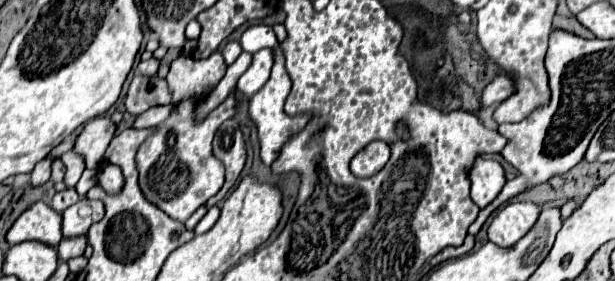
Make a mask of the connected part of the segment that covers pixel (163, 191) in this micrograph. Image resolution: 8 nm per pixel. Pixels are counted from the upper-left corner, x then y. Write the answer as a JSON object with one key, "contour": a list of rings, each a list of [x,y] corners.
{"contour":[[[232,92],[200,124],[194,122],[194,106],[196,100],[180,102],[174,108],[172,116],[158,126],[158,132],[142,142],[136,154],[140,188],[144,196],[178,222],[186,222],[192,216],[192,212],[206,204],[208,198],[212,198],[224,184],[224,166],[212,156],[212,138],[220,124],[234,114],[236,98]]]}

